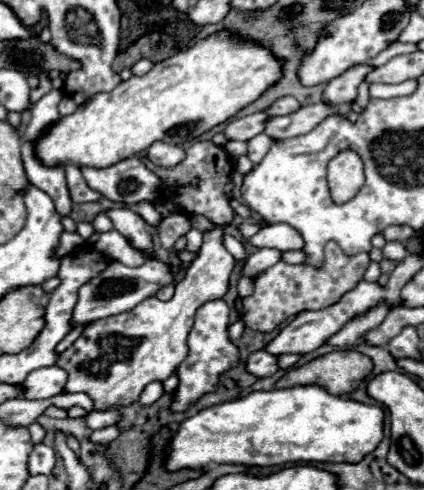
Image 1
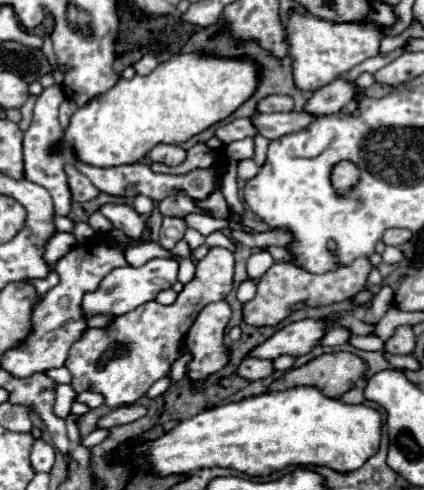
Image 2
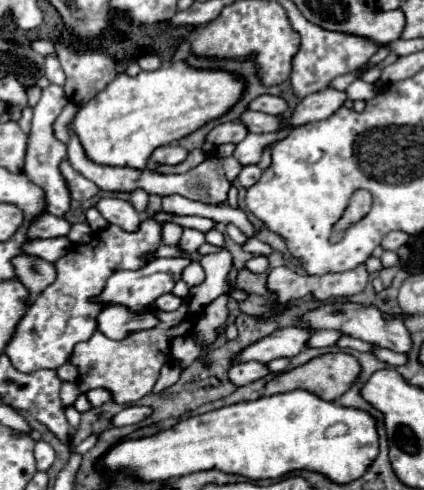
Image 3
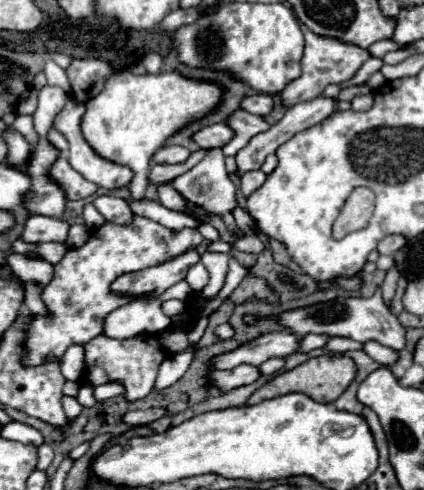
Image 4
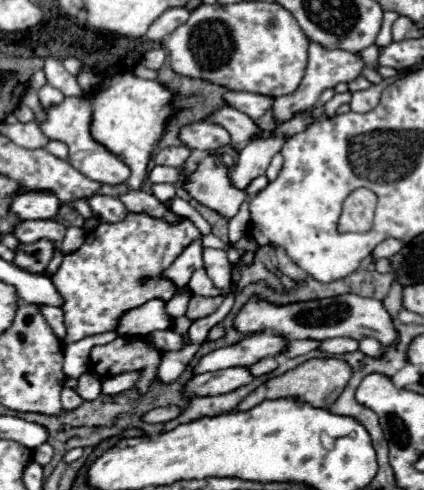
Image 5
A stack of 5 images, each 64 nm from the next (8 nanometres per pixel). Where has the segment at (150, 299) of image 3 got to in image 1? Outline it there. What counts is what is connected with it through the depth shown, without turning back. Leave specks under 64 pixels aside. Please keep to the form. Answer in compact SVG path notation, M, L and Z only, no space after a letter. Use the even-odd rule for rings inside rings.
M114 260L112 264L108 264L102 270L102 274L94 276L86 284L82 284L82 288L78 290L78 302L72 310L70 326L76 328L76 326L88 324L92 320L100 320L100 318L108 318L108 316L132 310L142 300L154 296L160 286L166 286L172 282L174 282L174 278L172 278L170 266L160 260L146 260L146 264L142 264L138 268L130 268L130 266L124 266L122 262Z

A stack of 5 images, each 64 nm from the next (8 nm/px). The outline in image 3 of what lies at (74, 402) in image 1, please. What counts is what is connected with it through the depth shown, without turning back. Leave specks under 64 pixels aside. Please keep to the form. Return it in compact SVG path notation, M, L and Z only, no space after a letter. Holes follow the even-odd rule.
M98 388L98 390L88 390L88 392L86 392L86 398L88 398L88 402L90 402L92 406L102 406L104 402L110 400L108 392L104 392L102 388Z

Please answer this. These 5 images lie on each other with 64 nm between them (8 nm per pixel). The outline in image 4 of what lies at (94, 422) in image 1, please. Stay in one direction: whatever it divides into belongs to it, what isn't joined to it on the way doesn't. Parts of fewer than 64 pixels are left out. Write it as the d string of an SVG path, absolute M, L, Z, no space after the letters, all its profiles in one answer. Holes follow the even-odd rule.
M150 408L150 410L132 410L132 412L126 412L122 416L122 422L128 424L128 426L138 426L138 424L150 424L158 418L162 418L166 414L164 408Z

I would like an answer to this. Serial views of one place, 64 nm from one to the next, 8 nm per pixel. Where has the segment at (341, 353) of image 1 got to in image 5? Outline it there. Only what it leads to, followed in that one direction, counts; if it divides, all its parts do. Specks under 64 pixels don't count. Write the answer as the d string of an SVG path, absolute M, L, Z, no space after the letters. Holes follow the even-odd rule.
M312 358L312 360L296 366L294 370L288 370L282 376L270 378L268 382L264 382L262 386L258 386L252 394L248 394L238 404L238 410L248 410L248 408L252 408L252 406L256 406L256 404L260 404L264 400L276 400L276 398L286 398L286 396L296 396L302 402L308 402L308 404L318 406L318 408L330 408L332 402L346 388L350 376L352 376L352 368L344 360L338 360L338 358Z

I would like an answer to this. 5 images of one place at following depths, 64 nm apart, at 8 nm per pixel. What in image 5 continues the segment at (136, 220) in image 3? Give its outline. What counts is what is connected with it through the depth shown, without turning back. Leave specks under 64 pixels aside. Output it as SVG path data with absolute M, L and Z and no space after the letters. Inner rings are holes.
M94 194L88 200L88 204L104 222L120 222L120 220L124 220L128 216L126 206L118 198L112 198L112 196Z

